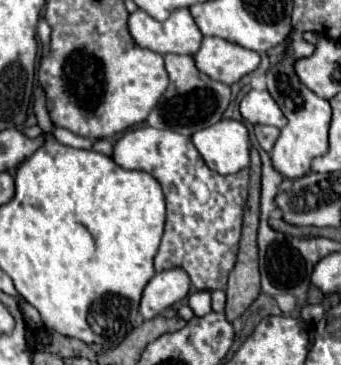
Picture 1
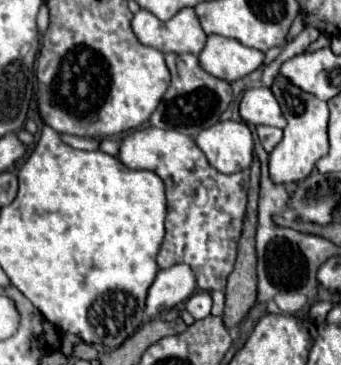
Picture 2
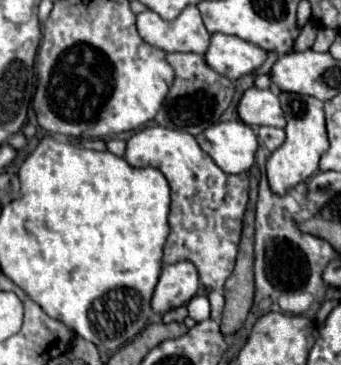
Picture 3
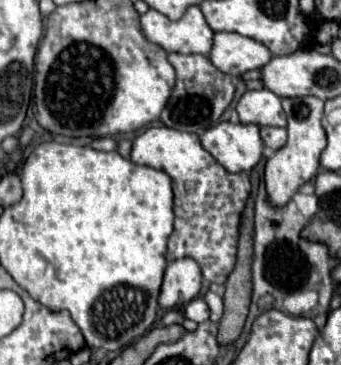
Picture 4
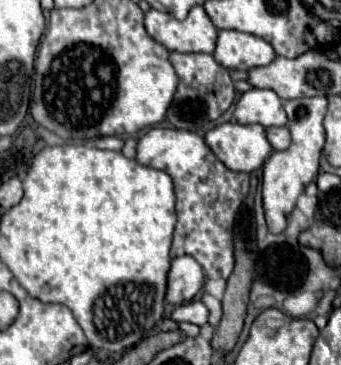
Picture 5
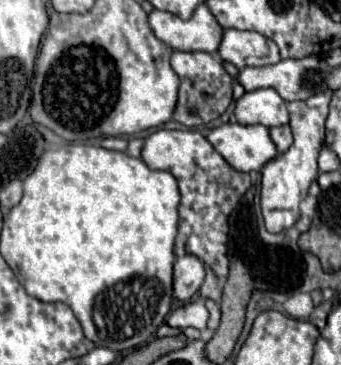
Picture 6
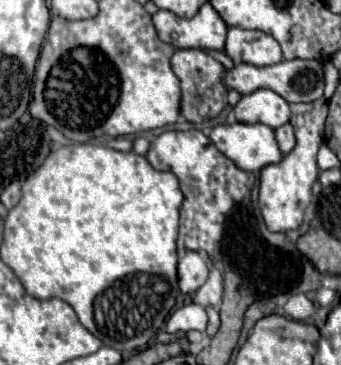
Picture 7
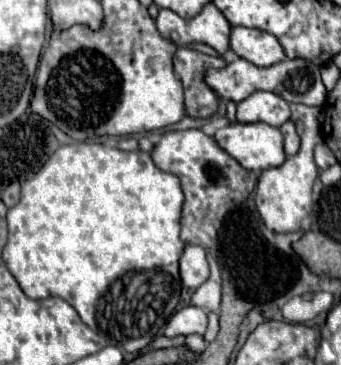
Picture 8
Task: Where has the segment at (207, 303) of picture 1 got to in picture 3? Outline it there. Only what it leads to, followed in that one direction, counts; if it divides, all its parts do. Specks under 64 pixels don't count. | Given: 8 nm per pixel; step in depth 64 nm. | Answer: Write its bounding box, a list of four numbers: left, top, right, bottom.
[186,294,210,322]

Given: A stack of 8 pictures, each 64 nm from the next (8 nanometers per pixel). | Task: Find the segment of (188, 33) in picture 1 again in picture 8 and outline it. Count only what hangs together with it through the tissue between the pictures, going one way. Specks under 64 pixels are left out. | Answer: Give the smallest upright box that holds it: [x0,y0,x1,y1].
[156,2,232,54]

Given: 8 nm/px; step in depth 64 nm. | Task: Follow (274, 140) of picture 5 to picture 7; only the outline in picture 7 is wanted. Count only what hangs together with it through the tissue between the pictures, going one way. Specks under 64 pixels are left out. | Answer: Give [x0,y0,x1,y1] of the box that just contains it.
[276,124,296,154]

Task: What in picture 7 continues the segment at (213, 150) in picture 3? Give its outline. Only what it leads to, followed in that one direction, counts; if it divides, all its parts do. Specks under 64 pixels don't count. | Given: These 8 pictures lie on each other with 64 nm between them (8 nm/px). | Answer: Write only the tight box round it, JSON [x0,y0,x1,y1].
[210,124,282,172]

